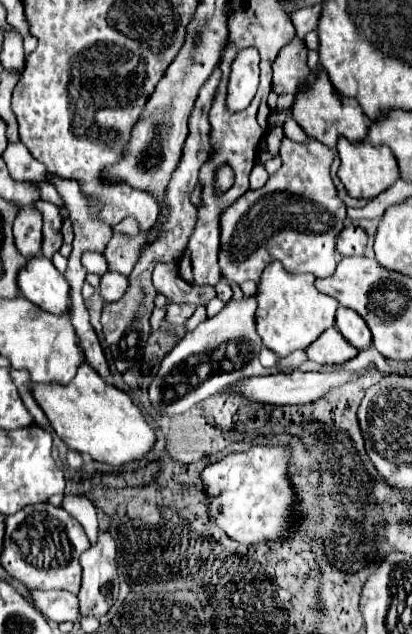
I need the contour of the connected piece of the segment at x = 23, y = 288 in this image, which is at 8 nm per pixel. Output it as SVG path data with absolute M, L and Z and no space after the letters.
M45 256L27 258L17 276L19 292L51 314L67 314L69 284L63 274Z

